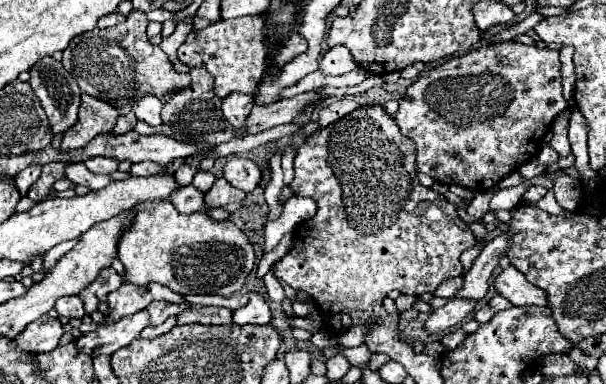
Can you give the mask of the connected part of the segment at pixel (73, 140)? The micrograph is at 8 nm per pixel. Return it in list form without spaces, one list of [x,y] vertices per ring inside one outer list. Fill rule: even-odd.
[[[82,94],[80,120],[64,134],[62,148],[84,148],[94,136],[112,132],[112,128],[116,126],[116,118],[118,110],[112,104]]]

